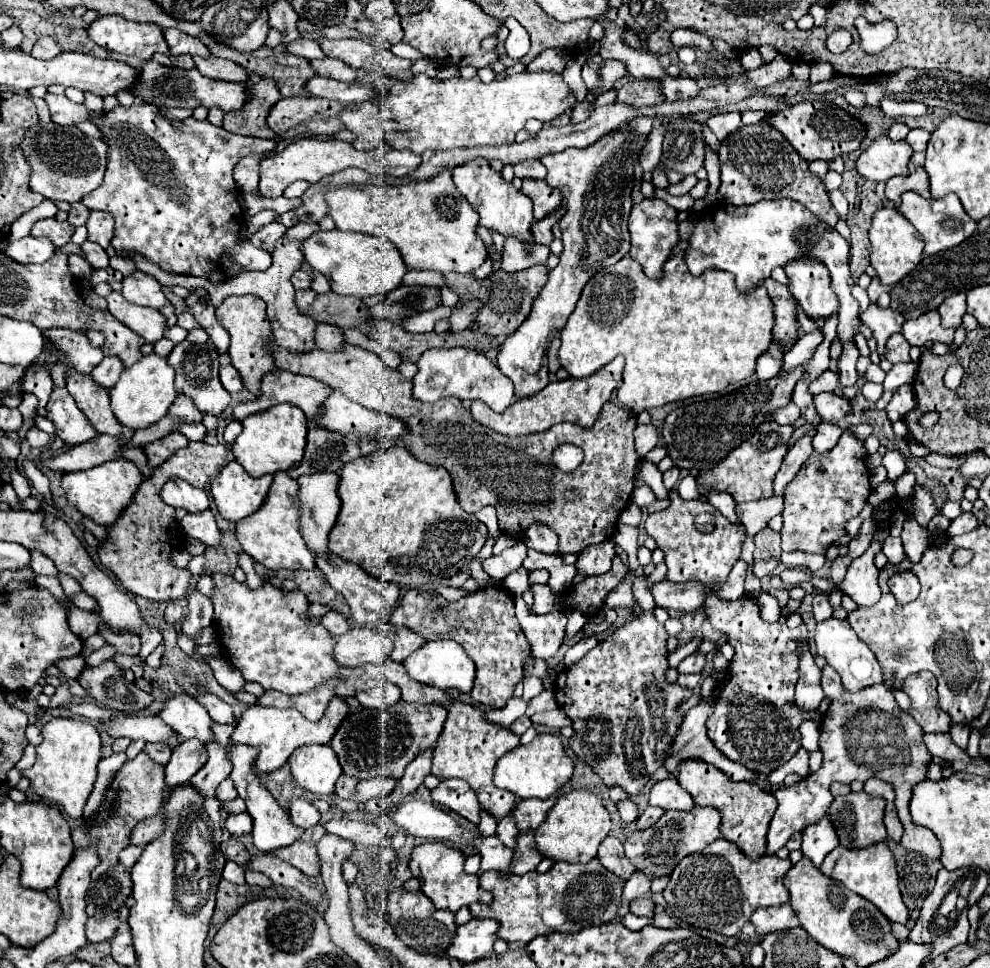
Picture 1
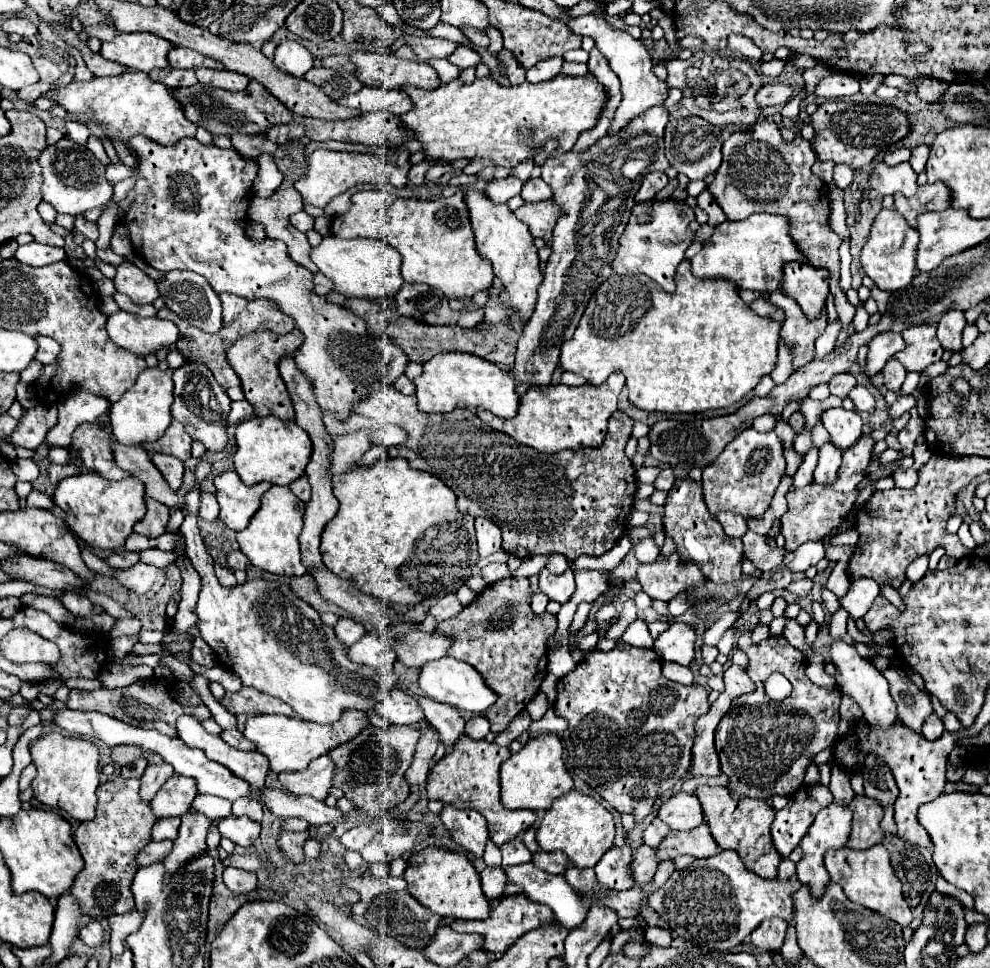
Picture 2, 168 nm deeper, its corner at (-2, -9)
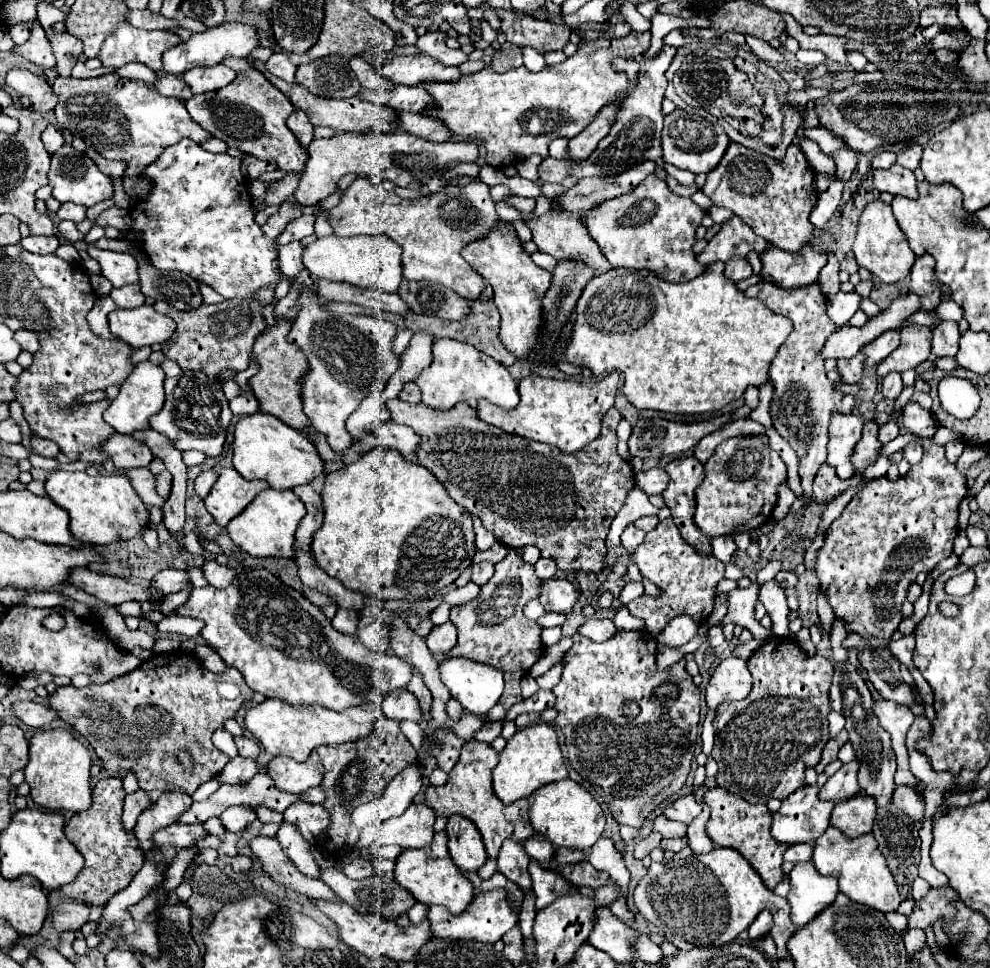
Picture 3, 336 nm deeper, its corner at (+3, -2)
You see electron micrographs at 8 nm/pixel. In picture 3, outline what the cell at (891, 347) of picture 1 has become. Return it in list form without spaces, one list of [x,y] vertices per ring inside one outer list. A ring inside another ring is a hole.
[[[888,373],[886,377],[882,377],[882,395],[886,399],[896,399],[902,391],[902,379],[900,379],[900,373]]]

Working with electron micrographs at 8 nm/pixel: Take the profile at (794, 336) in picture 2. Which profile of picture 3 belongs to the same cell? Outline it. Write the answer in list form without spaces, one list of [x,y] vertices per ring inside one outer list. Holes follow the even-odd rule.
[[[756,283],[744,291],[746,297],[760,299],[772,313],[784,315],[794,323],[794,331],[782,343],[776,359],[770,367],[770,381],[774,383],[774,397],[770,403],[770,413],[774,429],[790,443],[800,459],[800,479],[806,497],[812,501],[812,477],[818,467],[826,461],[828,443],[828,421],[832,413],[852,413],[854,397],[834,393],[834,385],[828,381],[824,371],[824,359],[818,357],[820,345],[836,331],[832,321],[826,317],[826,297],[820,293],[818,283],[808,289],[780,289],[772,283]]]

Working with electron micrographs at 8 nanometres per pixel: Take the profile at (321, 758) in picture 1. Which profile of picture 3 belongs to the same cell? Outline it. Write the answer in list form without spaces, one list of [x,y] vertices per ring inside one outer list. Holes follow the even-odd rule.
[[[316,751],[304,763],[292,761],[290,757],[274,757],[268,763],[268,775],[280,791],[300,795],[322,783],[322,761]]]

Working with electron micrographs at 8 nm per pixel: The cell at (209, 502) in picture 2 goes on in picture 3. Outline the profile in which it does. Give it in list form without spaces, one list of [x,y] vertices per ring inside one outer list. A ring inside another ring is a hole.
[[[212,469],[200,473],[200,475],[194,479],[194,489],[196,489],[196,493],[198,493],[200,499],[206,499],[206,495],[210,493],[212,485],[216,483],[216,479],[218,479],[218,475],[216,475]]]

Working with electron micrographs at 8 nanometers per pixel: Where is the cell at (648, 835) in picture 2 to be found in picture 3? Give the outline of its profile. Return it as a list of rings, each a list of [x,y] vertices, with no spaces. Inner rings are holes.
[[[658,815],[652,821],[652,831],[658,831],[662,837],[678,837],[678,835],[682,837],[682,835],[686,835],[686,825],[670,821],[664,815]]]

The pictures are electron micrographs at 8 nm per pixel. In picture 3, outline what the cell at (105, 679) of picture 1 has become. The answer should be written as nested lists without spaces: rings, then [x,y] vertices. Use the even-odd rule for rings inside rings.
[[[186,651],[160,653],[144,661],[138,669],[130,671],[128,675],[116,677],[110,683],[88,685],[82,689],[74,685],[58,687],[56,693],[50,695],[50,707],[56,707],[60,717],[88,739],[96,755],[102,759],[108,775],[124,777],[128,771],[136,773],[140,787],[150,793],[152,801],[156,801],[156,797],[164,789],[180,789],[192,795],[202,783],[212,779],[212,773],[222,771],[222,767],[228,763],[230,757],[212,745],[210,735],[214,729],[220,729],[228,717],[234,717],[244,701],[254,697],[254,691],[244,683],[244,679],[240,679],[242,675],[238,675],[238,681],[234,679],[232,673],[238,673],[236,669],[228,667],[226,673],[222,675],[210,673],[204,667],[200,667],[196,659],[190,659],[190,657],[194,655]],[[172,749],[188,749],[196,765],[200,765],[200,769],[194,769],[192,773],[186,773],[184,769],[180,769],[180,765],[176,765],[176,757],[172,757]]]

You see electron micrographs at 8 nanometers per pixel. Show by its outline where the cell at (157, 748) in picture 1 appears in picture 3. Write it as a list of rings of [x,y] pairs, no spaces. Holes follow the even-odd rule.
[[[138,789],[130,795],[126,795],[126,801],[124,801],[124,815],[122,815],[122,821],[124,821],[124,827],[126,829],[134,829],[136,825],[136,819],[138,815],[150,805],[150,797],[144,789]]]

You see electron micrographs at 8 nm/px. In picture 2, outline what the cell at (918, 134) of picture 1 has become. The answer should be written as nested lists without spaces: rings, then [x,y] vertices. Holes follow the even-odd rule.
[[[917,146],[917,148],[913,150],[913,154],[911,154],[909,164],[911,164],[911,168],[919,174],[919,172],[925,170],[925,162],[927,162],[927,158],[929,158],[929,148],[927,148],[927,146]]]

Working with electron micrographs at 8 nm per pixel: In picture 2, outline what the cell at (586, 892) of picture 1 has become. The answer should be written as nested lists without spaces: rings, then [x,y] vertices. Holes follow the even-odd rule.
[[[501,896],[499,904],[491,908],[491,914],[487,920],[453,920],[451,928],[455,932],[467,932],[467,934],[481,934],[483,936],[483,950],[485,952],[505,952],[517,938],[521,938],[525,932],[539,928],[543,924],[553,922],[551,908],[545,908],[543,904],[525,900],[525,896]]]

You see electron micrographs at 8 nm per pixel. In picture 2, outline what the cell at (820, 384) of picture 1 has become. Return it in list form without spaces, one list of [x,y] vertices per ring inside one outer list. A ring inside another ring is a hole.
[[[843,372],[843,374],[833,376],[833,380],[829,382],[831,394],[835,394],[835,396],[839,396],[839,398],[845,398],[845,396],[853,390],[853,386],[857,386],[857,380],[855,380],[855,376],[849,374],[849,372]]]

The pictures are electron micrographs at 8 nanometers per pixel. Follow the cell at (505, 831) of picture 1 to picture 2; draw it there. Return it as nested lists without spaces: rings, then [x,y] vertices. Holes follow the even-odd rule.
[[[515,838],[507,844],[503,844],[501,852],[503,852],[501,868],[509,868],[509,866],[515,866],[515,864],[525,864],[525,862],[531,862],[531,858],[533,858],[531,852],[521,842],[521,838]]]

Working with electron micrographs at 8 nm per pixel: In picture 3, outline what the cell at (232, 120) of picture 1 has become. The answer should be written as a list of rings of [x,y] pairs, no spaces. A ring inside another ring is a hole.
[[[244,153],[244,159],[242,159],[242,169],[246,173],[248,179],[256,179],[260,173],[264,171],[270,171],[274,169],[276,163],[270,163],[270,161],[262,161],[258,157],[252,157],[250,153]]]

